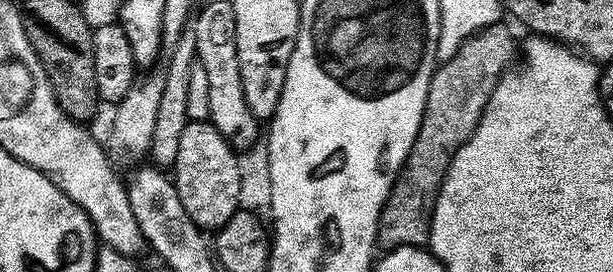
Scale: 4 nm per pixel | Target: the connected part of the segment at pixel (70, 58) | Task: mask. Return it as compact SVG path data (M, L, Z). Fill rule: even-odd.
M23 22L27 30L27 38L39 54L39 62L47 70L47 78L53 87L55 98L59 102L62 110L70 114L75 114L75 120L78 122L89 122L89 119L97 112L99 97L97 87L95 86L95 58L93 57L93 46L81 48L77 42L67 40L57 28L53 32L43 32L37 28L33 22Z

